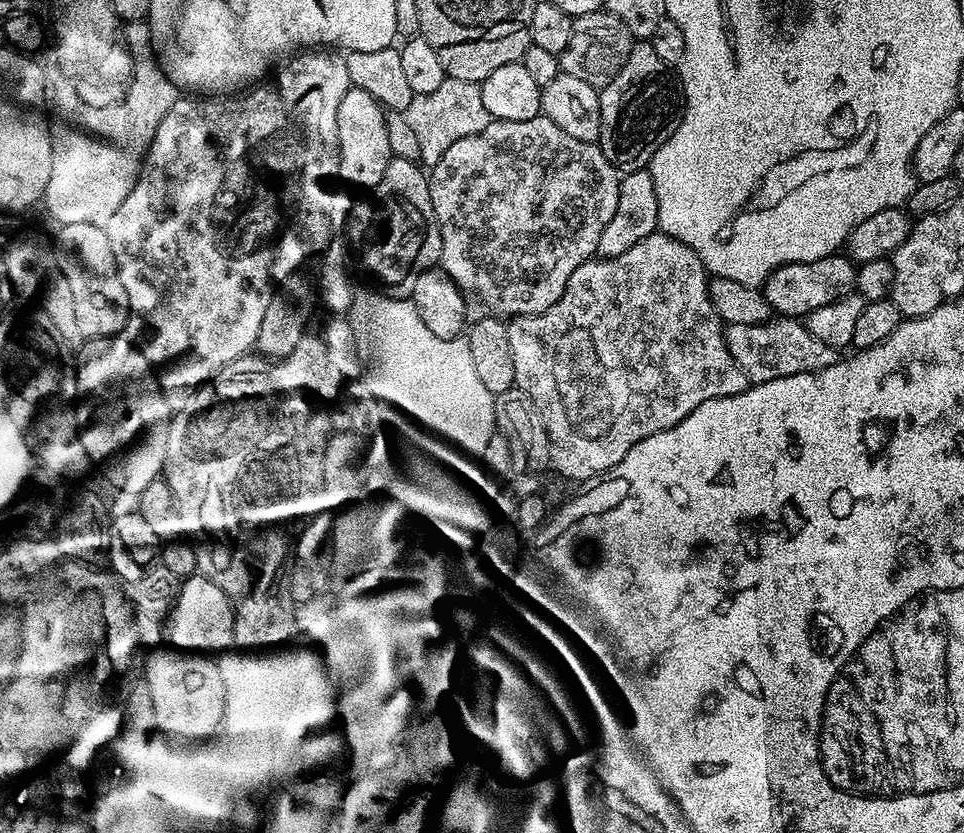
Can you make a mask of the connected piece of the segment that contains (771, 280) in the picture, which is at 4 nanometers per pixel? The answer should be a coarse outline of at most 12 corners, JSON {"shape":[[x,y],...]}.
{"shape":[[833,254],[778,266],[762,291],[773,313],[804,318],[856,287]]}

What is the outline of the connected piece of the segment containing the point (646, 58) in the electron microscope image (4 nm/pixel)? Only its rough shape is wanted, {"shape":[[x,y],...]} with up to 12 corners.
{"shape":[[651,42],[599,89],[599,146],[621,173],[647,168],[684,97]]}

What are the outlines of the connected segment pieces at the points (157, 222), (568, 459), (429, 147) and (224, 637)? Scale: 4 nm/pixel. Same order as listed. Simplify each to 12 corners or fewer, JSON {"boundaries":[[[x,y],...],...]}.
{"boundaries":[[[344,56],[177,98],[107,224],[165,393],[345,227]],[[657,230],[508,324],[553,469],[599,478],[742,394],[710,273]],[[445,76],[403,114],[420,160],[436,164],[454,142],[493,121],[479,84]],[[183,577],[167,612],[167,643],[188,654],[233,647],[222,586]]]}

